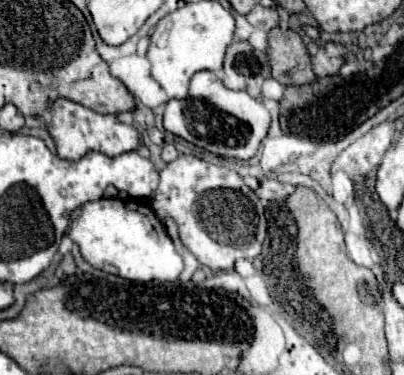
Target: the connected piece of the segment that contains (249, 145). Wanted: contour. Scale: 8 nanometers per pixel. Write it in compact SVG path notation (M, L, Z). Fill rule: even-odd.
M198 72L194 78L192 78L192 84L190 84L190 92L184 100L170 100L166 104L166 110L164 110L164 128L212 154L218 154L218 156L230 156L230 158L240 158L240 160L250 160L258 146L260 146L260 140L268 134L268 128L270 128L270 112L266 110L266 106L262 102L258 102L256 98L248 96L244 90L230 90L226 88L220 78L214 74L214 72Z

